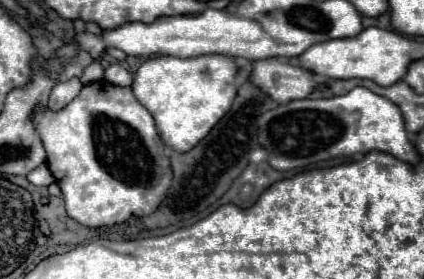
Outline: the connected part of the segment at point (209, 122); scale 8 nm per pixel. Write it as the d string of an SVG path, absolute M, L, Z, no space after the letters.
M200 55L190 59L154 57L144 61L132 83L134 97L150 111L164 145L178 153L190 151L228 113L236 97L236 61L226 55Z

